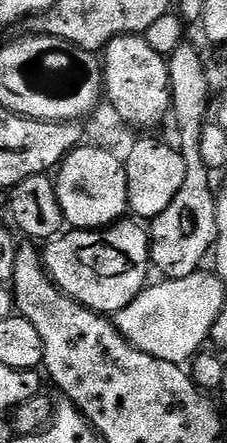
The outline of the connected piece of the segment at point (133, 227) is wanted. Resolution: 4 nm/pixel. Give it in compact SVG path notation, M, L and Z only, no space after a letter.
M124 218L98 230L64 231L42 249L41 255L55 285L78 304L100 314L118 314L149 284L149 232L142 223L131 218Z

